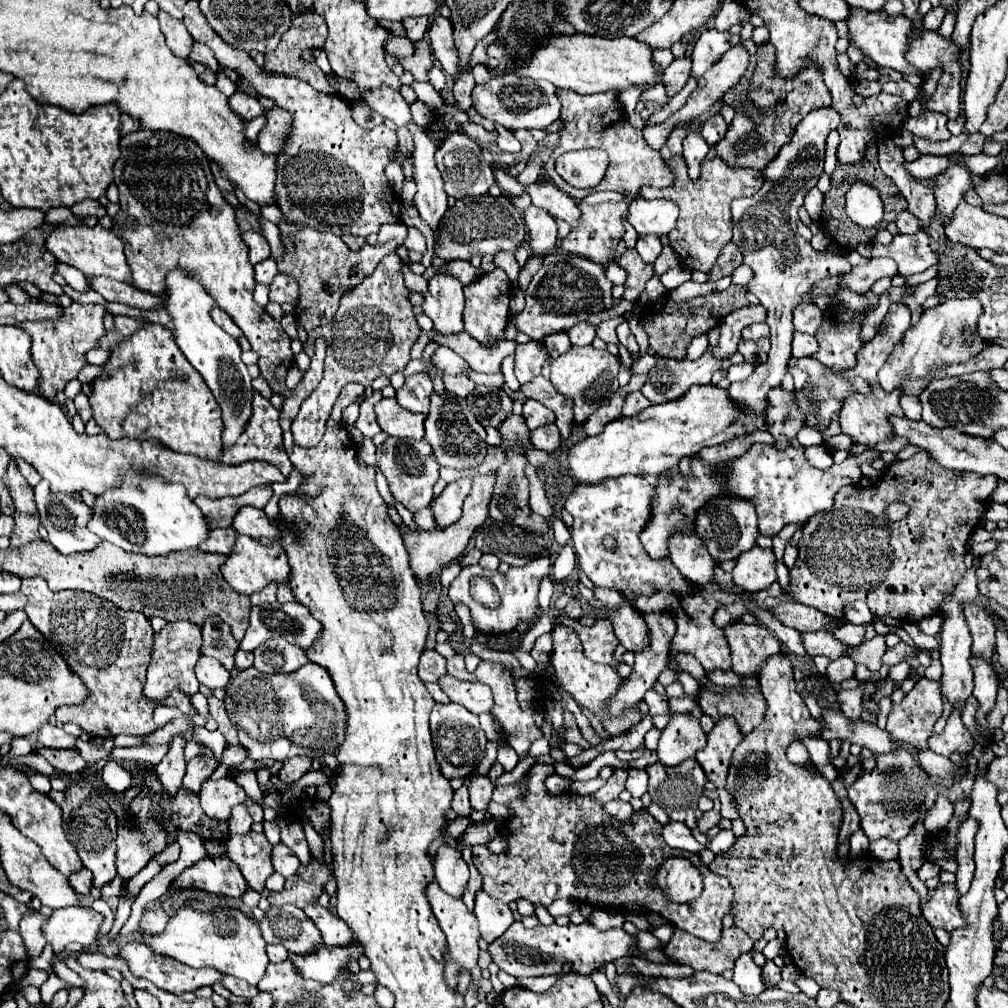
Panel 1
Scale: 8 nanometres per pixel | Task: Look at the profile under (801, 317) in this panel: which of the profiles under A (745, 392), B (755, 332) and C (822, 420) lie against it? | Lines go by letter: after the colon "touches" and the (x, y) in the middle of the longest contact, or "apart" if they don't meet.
A: touches (792, 316)
B: apart
C: apart

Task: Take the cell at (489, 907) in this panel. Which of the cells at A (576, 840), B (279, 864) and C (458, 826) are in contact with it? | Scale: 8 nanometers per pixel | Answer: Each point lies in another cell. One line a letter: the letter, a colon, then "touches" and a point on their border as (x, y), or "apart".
A: touches (493, 897)
B: apart
C: apart

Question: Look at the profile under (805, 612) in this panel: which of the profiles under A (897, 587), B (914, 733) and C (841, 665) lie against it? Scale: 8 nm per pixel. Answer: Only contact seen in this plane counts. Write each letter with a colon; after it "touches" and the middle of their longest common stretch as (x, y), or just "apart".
A: touches (817, 609)
B: apart
C: apart

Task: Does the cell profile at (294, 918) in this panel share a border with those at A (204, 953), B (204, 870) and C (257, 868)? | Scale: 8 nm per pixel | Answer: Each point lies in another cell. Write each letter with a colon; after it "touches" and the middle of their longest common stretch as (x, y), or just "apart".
A: touches (261, 933)
B: apart
C: apart

